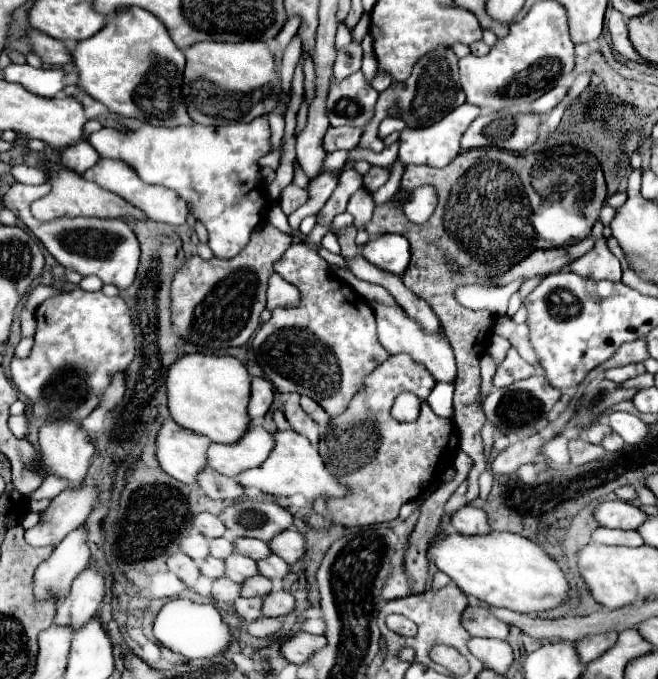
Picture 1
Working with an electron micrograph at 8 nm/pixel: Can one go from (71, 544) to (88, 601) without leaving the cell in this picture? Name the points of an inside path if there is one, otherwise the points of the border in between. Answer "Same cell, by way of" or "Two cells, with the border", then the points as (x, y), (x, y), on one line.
Two cells, with the border (59, 600), (64, 599), (64, 597), (67, 597), (69, 595), (73, 580), (88, 566), (88, 563), (92, 561)

